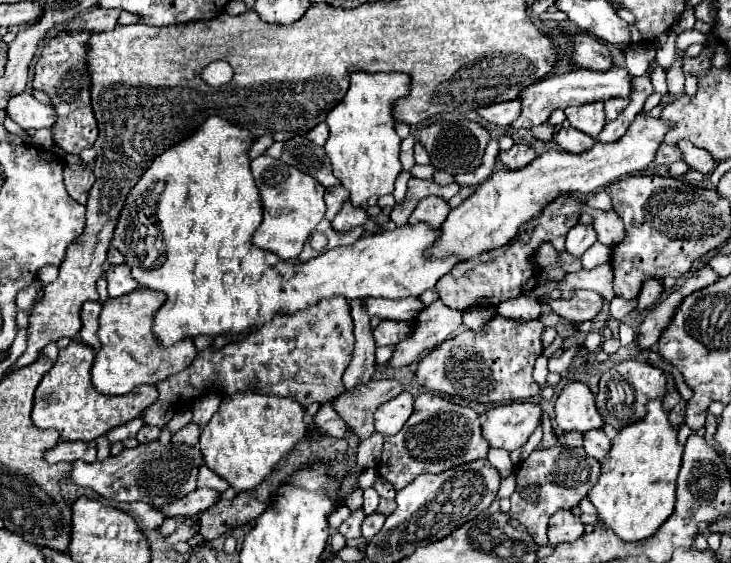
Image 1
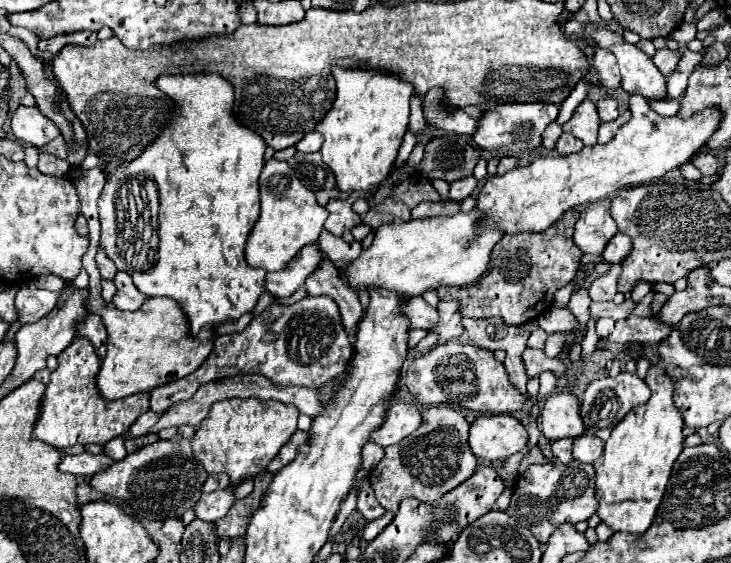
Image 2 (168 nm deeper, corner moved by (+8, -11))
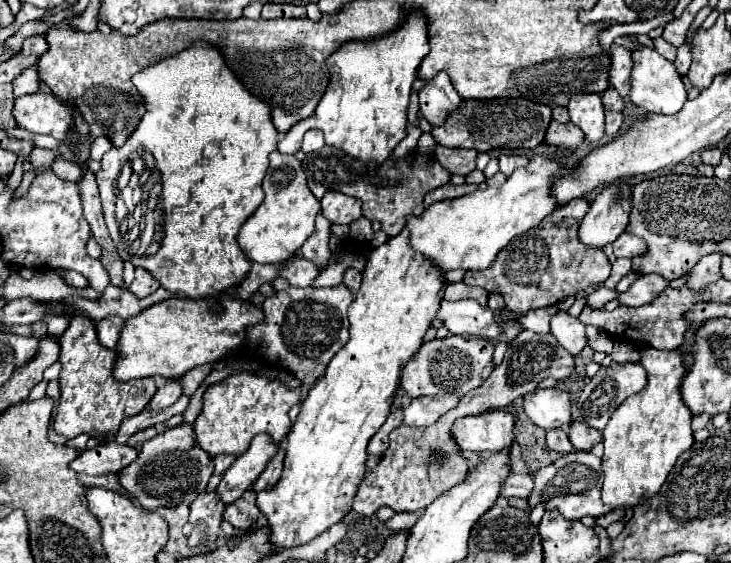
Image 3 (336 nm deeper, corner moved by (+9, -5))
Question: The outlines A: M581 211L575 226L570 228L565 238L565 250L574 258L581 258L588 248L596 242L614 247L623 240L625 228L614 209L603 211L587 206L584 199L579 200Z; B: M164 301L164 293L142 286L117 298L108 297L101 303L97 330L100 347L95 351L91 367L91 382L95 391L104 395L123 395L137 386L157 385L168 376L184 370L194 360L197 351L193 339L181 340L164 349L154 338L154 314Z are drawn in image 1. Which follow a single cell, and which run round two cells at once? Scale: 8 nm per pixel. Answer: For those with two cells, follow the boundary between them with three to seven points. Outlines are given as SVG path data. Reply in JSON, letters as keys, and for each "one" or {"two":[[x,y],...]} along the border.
{"A":{"two":[[577,223],[589,224],[593,228],[597,239]]},"B":"one"}

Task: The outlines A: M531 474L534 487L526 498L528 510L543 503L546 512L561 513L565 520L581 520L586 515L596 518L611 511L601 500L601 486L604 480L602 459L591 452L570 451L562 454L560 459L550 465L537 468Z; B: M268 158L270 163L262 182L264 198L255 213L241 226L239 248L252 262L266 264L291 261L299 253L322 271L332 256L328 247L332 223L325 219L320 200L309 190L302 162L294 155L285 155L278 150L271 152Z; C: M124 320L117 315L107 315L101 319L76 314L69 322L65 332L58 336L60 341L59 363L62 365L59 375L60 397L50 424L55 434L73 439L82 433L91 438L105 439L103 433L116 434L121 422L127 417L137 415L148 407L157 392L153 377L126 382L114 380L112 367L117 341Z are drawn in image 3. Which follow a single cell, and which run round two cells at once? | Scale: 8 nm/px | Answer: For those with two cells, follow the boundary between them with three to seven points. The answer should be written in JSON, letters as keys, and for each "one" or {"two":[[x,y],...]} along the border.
{"A":"one","B":{"two":[[321,212],[316,215],[313,231],[300,246],[299,252]]},"C":{"two":[[92,320],[91,322],[98,341],[106,348],[113,350]]}}

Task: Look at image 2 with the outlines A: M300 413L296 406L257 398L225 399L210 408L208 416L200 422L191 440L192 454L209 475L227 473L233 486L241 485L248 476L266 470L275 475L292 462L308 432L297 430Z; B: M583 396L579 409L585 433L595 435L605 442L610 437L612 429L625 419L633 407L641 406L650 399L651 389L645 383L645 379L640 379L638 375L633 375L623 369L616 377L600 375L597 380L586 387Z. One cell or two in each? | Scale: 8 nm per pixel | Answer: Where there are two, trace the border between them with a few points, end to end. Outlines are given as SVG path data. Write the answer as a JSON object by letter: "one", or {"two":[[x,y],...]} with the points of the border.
{"A":{"two":[[296,429],[265,467],[266,469]]},"B":"one"}

